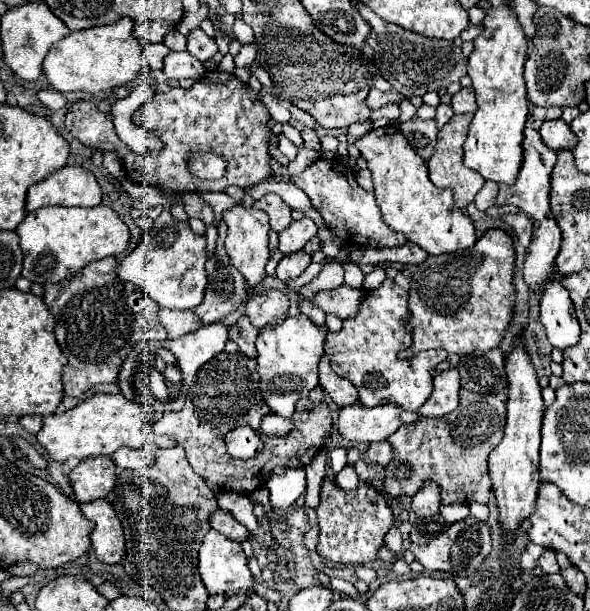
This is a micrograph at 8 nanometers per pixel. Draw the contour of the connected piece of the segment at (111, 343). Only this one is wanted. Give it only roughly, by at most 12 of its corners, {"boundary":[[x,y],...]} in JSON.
{"boundary":[[113,256],[43,300],[69,360],[67,396],[115,384],[137,342],[167,338],[159,304]]}

